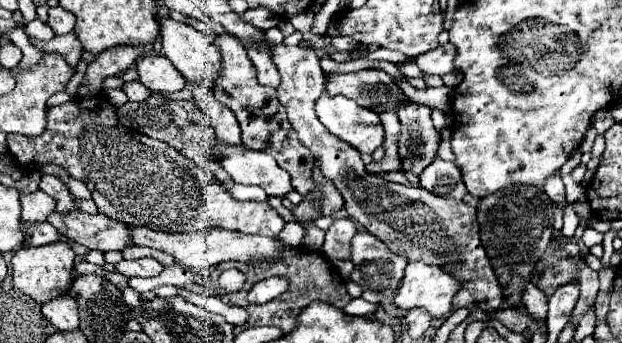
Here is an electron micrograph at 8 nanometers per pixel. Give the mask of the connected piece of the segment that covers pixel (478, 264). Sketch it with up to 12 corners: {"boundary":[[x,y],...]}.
{"boundary":[[272,46],[292,128],[346,212],[410,262],[464,286],[454,308],[500,308],[476,208],[368,174],[314,112],[318,56]]}

